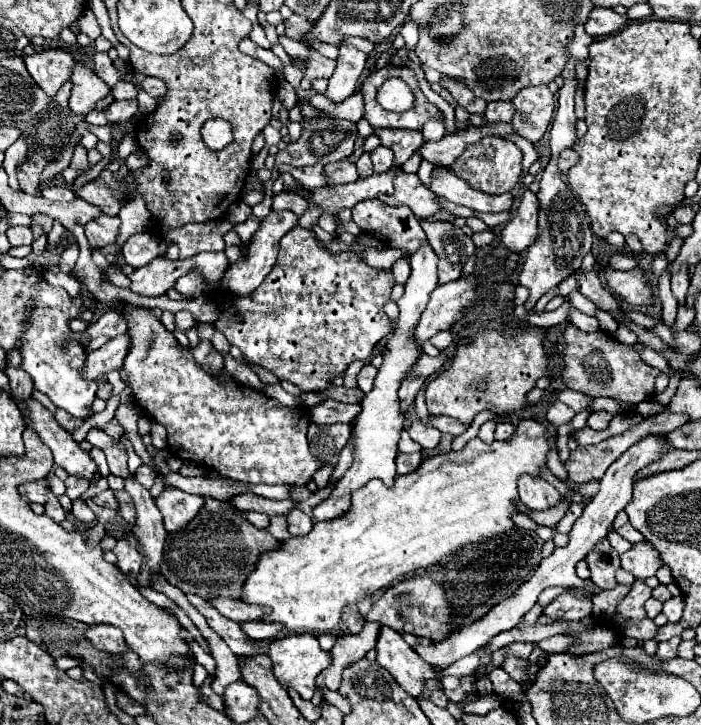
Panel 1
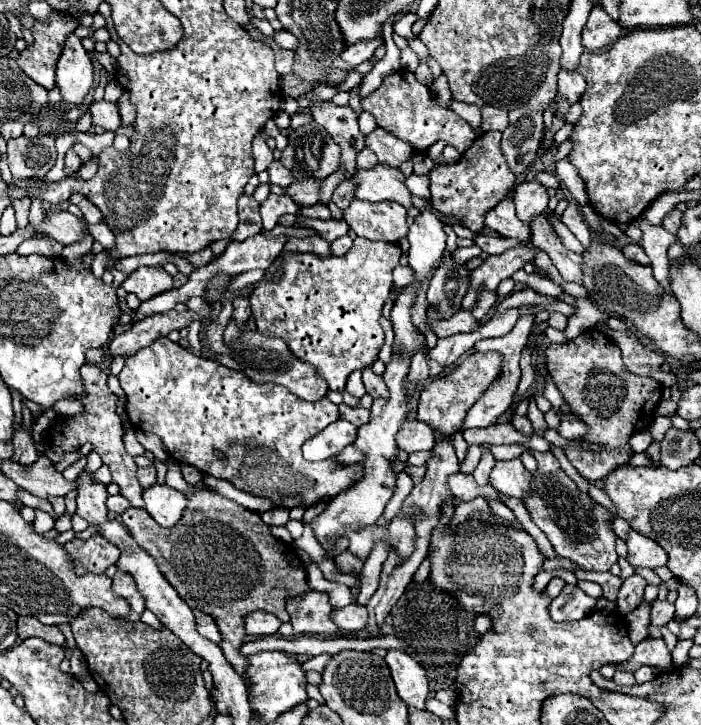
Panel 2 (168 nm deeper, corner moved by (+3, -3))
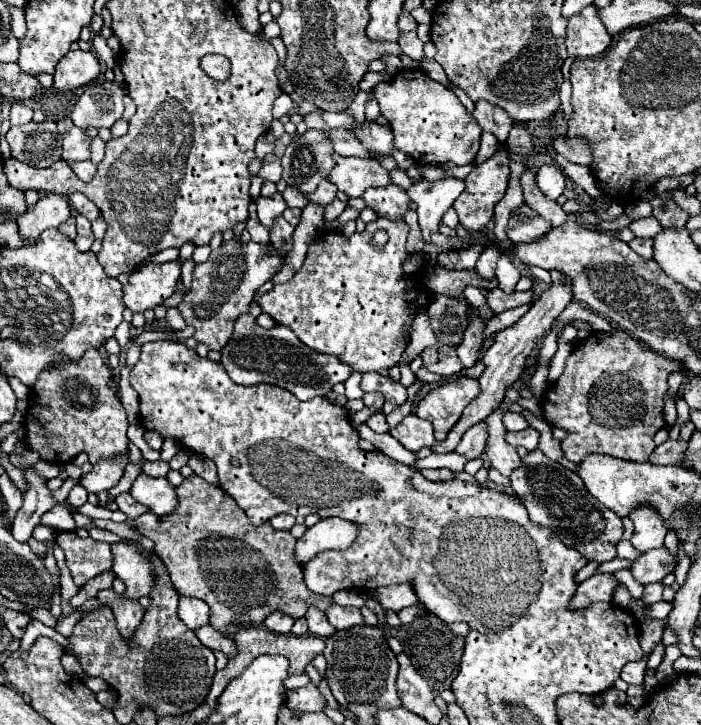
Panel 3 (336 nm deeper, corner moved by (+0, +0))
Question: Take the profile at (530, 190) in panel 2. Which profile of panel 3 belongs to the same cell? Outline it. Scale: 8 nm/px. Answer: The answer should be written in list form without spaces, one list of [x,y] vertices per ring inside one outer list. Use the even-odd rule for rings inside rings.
[[[541,166],[537,170],[537,184],[541,188],[541,192],[549,198],[549,200],[557,200],[563,190],[565,190],[565,182],[567,182],[567,176],[561,172],[561,168],[557,166]]]

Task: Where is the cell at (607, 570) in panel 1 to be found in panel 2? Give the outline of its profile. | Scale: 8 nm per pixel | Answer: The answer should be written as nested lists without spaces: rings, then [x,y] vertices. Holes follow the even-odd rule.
[[[532,451],[532,455],[538,461],[538,471],[532,479],[532,491],[524,499],[532,521],[546,533],[558,555],[572,559],[586,571],[608,571],[618,559],[614,549],[616,535],[612,531],[612,525],[606,523],[608,519],[612,519],[610,511],[602,505],[592,507],[592,499],[582,495],[574,481],[566,477],[552,451]]]

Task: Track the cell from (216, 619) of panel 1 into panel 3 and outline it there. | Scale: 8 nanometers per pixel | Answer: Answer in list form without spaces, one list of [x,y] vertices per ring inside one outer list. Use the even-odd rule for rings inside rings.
[[[181,596],[177,614],[179,614],[179,620],[183,620],[191,630],[209,624],[209,608],[207,604],[203,604],[203,600],[197,600],[197,598]]]

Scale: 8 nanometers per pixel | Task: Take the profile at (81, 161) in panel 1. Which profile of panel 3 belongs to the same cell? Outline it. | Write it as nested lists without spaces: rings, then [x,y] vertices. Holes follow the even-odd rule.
[[[73,126],[63,134],[61,158],[63,160],[87,160],[91,156],[89,144],[91,144],[91,138],[81,128]]]

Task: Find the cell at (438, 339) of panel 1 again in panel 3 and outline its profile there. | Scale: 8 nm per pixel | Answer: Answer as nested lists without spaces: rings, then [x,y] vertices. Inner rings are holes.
[[[445,346],[445,348],[439,350],[439,362],[435,362],[435,364],[431,364],[431,366],[425,366],[425,368],[431,370],[431,372],[437,372],[437,374],[441,374],[441,376],[453,376],[453,374],[457,374],[463,366],[461,366],[461,360],[457,358],[455,350],[449,348],[449,346]]]

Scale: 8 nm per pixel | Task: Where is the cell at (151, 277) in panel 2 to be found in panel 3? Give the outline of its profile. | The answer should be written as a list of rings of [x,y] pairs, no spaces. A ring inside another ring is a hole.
[[[149,262],[129,276],[129,284],[123,286],[123,304],[133,314],[145,312],[163,304],[177,286],[181,276],[181,262],[155,264]]]

